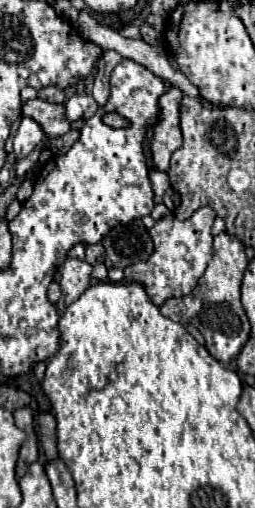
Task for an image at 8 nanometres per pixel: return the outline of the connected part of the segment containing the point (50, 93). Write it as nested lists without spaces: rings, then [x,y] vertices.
[[[48,86],[38,92],[38,97],[51,103],[63,104],[66,96],[63,90],[56,86]]]

